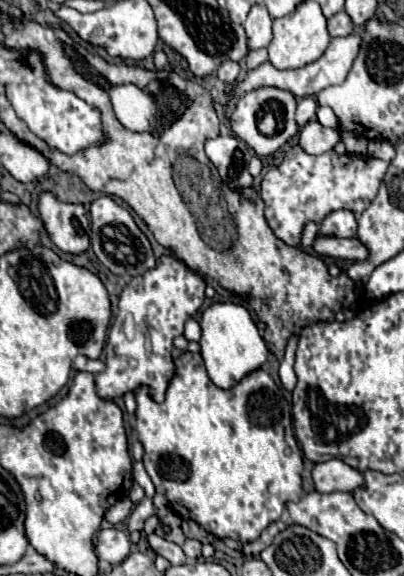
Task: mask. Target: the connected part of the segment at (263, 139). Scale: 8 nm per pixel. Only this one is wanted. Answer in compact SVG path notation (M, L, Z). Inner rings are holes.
M263 86L263 88L257 88L257 90L251 90L249 94L241 96L233 114L231 114L231 128L235 132L237 138L241 138L243 142L247 142L259 156L267 156L267 154L273 154L277 148L281 148L289 138L293 138L299 130L297 122L295 122L295 96L289 94L287 90L281 90L281 88L269 88L269 86ZM267 114L273 114L275 120L279 120L283 124L281 132L275 132L275 134L263 134L259 130L259 122L267 116Z

